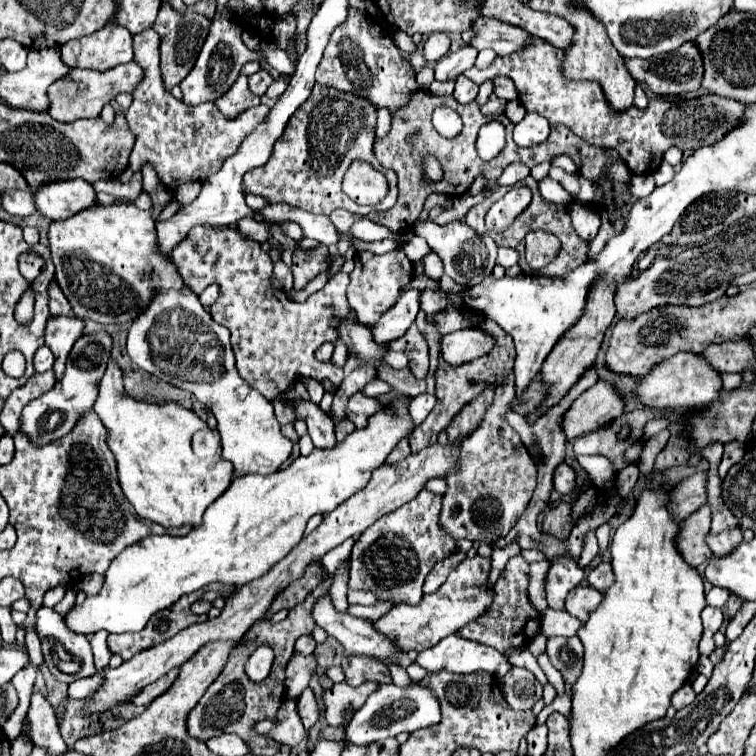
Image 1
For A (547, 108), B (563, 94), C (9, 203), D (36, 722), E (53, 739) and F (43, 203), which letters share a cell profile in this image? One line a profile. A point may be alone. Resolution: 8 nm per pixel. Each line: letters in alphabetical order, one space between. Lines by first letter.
A B
C
D E
F

